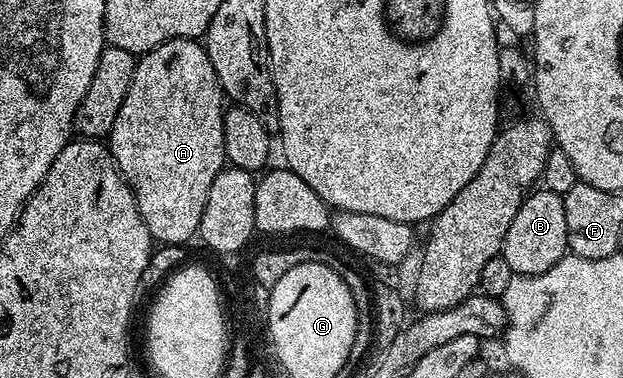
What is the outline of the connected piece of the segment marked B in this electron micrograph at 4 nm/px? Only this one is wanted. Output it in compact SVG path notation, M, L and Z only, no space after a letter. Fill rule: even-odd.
M548 188L529 191L524 197L518 214L514 214L514 222L510 222L510 230L506 230L504 239L503 259L509 263L510 270L518 276L533 276L550 270L563 256L569 255L568 239L566 238L566 206L563 196L554 194Z

